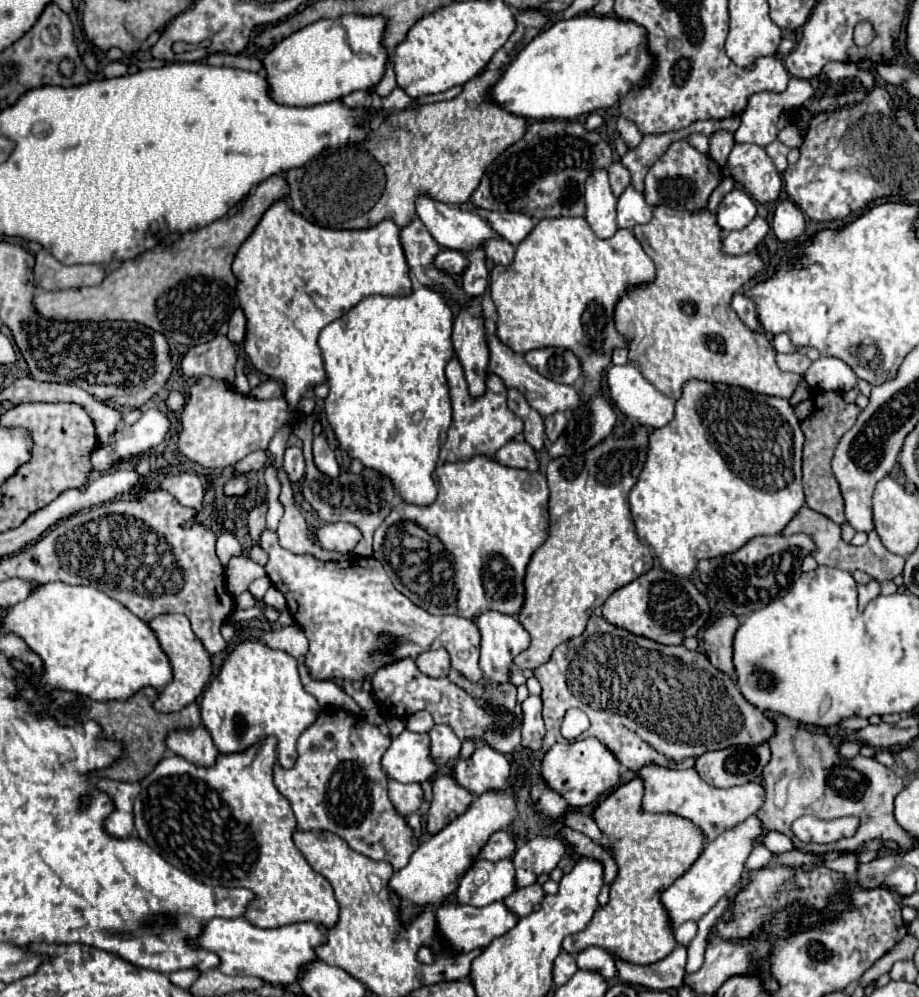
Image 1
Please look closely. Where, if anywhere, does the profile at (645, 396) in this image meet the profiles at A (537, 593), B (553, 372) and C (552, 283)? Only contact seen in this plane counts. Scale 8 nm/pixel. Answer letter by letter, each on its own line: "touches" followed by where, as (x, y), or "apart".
A: touches (632, 442)
B: apart
C: touches (608, 390)

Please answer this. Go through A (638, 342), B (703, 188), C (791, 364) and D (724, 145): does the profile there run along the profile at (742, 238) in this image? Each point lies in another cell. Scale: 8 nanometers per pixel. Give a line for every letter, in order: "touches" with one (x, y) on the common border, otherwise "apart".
A: touches (730, 254)
B: apart
C: apart
D: apart

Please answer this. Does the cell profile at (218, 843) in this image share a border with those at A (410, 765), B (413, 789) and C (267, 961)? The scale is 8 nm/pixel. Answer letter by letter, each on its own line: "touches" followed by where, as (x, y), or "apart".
A: apart
B: apart
C: touches (283, 925)

